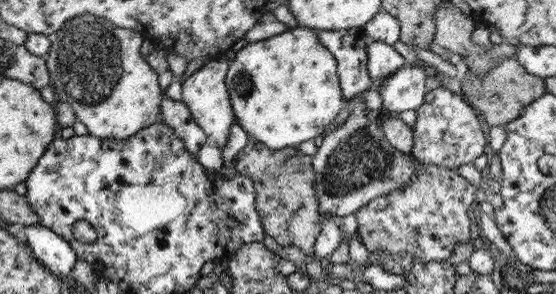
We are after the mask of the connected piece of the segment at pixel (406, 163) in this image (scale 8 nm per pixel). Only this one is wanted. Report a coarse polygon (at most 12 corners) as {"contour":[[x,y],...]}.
{"contour":[[364,100],[311,157],[336,219],[416,178],[416,159],[364,123]]}

